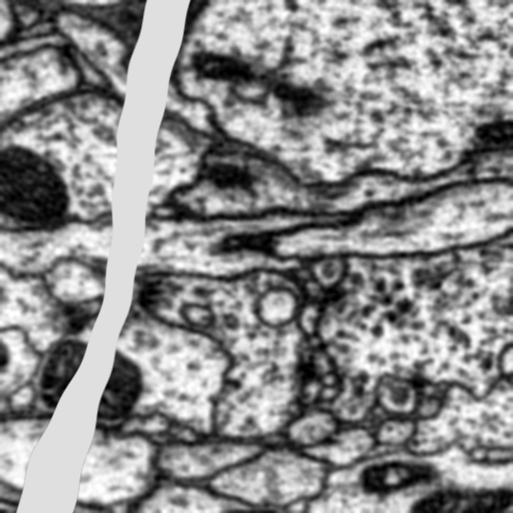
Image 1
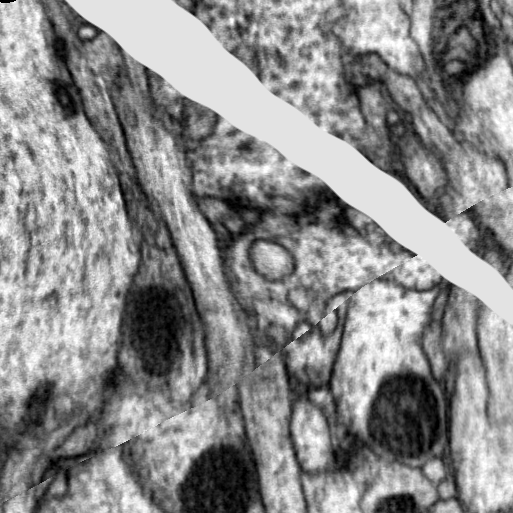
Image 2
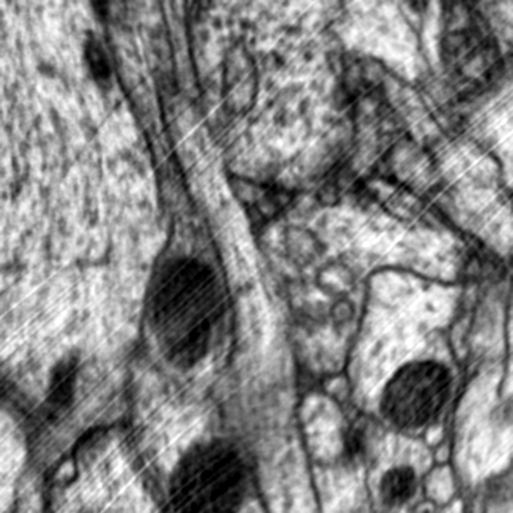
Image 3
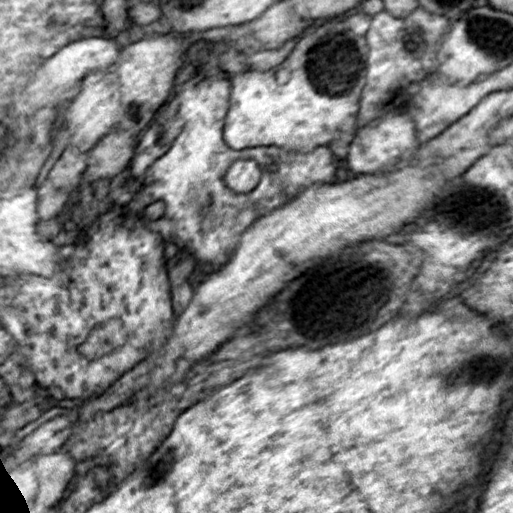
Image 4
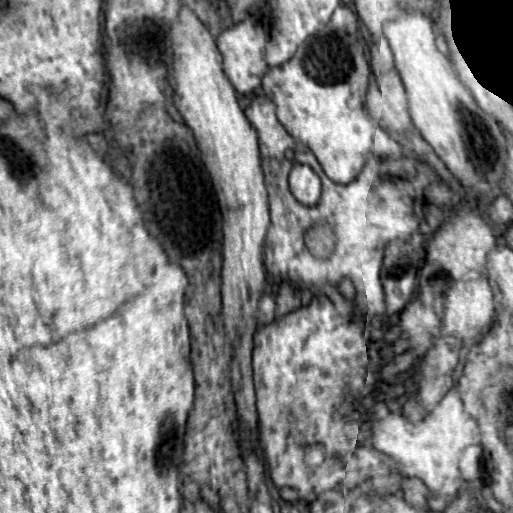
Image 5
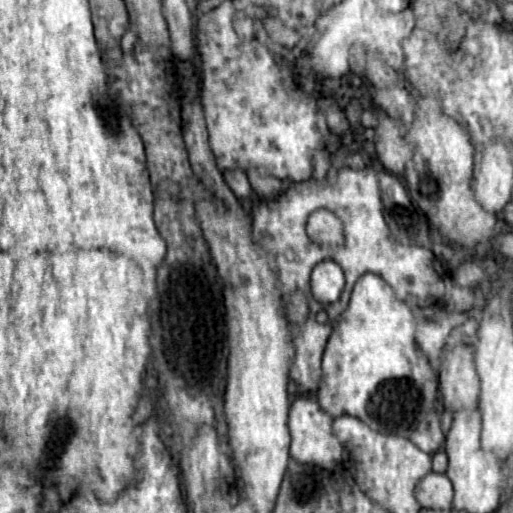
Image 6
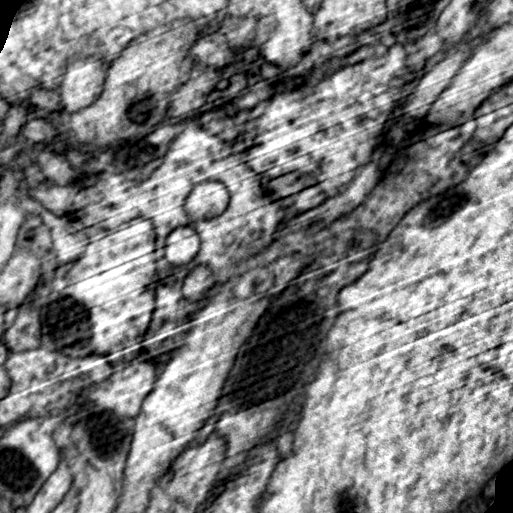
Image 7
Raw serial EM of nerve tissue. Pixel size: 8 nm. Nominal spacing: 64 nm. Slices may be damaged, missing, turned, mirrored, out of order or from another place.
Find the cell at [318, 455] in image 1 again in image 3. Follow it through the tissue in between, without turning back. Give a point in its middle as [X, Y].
[423, 129]

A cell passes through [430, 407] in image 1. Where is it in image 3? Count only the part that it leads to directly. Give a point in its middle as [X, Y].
[372, 70]

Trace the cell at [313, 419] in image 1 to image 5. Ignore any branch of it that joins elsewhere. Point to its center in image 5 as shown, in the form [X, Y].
[419, 322]

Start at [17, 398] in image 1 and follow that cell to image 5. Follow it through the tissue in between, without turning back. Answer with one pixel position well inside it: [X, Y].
[345, 18]

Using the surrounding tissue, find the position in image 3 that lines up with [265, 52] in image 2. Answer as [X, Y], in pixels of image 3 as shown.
[261, 57]

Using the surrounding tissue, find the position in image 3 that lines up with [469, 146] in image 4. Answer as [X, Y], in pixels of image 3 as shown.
[289, 512]

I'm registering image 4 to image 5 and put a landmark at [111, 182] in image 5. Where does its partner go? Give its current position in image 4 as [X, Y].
[414, 322]

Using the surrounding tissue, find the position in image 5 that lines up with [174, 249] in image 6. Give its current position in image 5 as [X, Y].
[192, 269]

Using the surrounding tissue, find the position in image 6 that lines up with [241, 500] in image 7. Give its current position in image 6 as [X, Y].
[157, 479]

